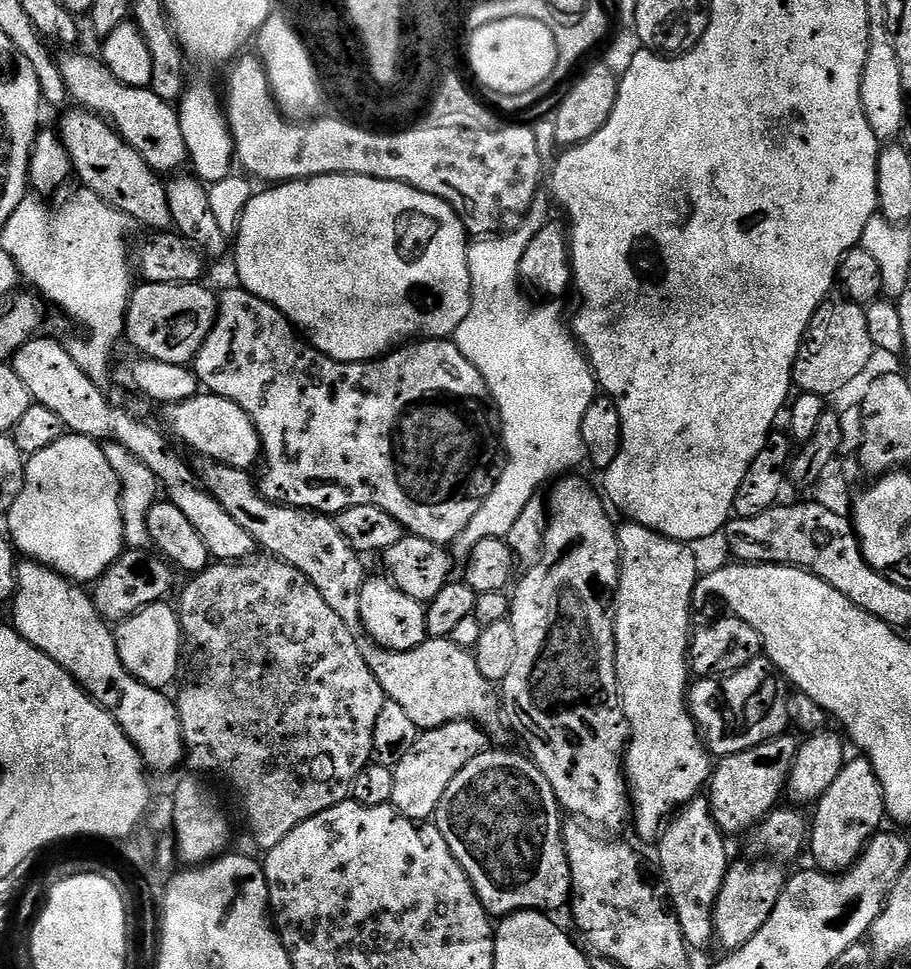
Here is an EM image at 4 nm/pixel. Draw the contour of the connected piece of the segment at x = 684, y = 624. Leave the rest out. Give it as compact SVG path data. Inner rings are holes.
M621 523L618 535L620 585L614 605L616 677L620 683L620 701L624 704L624 717L628 720L630 733L624 766L634 828L636 824L636 832L642 839L655 841L669 817L701 795L714 771L713 757L705 748L700 733L696 731L696 721L688 710L690 645L694 631L692 595L696 592L696 582L698 586L696 556L688 549L691 547L687 543L666 538L641 524Z

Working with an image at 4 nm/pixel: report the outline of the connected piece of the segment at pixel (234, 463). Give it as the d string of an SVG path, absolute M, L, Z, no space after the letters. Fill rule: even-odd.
M197 394L189 400L167 405L166 412L167 431L186 447L193 448L198 455L212 460L208 462L215 462L225 468L236 468L239 472L248 472L255 464L257 467L261 463L260 435L250 414L246 414L238 402L230 402L230 398L211 394Z

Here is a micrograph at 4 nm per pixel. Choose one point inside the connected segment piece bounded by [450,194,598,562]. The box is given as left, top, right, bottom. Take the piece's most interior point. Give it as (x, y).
(541, 382)

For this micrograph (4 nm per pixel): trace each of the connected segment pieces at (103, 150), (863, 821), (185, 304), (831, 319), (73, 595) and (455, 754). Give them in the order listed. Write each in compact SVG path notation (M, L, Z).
M72 106L64 114L58 135L72 163L73 173L77 177L80 175L84 183L81 185L98 194L112 208L127 214L129 221L136 223L137 220L148 228L156 228L152 230L171 229L172 215L165 181L146 163L142 154L127 144L107 120L87 112L85 108Z
M866 758L860 760L849 759L842 766L838 778L834 778L830 790L820 796L815 801L813 811L810 816L810 852L817 860L819 867L827 873L839 874L845 873L860 858L867 845L871 842L873 836L881 831L880 823L886 820L884 811L884 795L882 786L878 782L878 774L874 774L874 766Z
M141 283L128 303L126 340L140 351L141 357L161 360L167 364L191 365L202 342L210 334L216 321L218 296L203 288L203 283L150 284Z
M829 298L820 305L820 309L812 315L808 332L800 343L800 353L792 367L792 383L800 392L831 398L847 384L854 383L867 370L874 355L864 308L844 298L836 299Z
M27 558L19 561L16 577L16 595L10 601L13 620L11 623L21 638L45 652L50 658L54 658L58 666L62 666L76 679L76 683L88 693L90 699L98 702L116 719L118 726L122 726L130 742L134 742L134 746L140 751L144 767L149 773L172 772L179 764L183 765L186 760L186 749L175 699L171 695L168 697L167 691L151 688L141 680L135 680L126 670L126 666L122 666L122 658L118 658L115 631L108 621L103 620L98 614L91 595L87 591L83 592L80 589L83 587L77 586L65 576L59 576L53 568Z
M459 720L446 726L421 731L414 746L410 746L410 754L406 754L406 758L402 758L402 762L395 766L392 807L411 820L431 821L442 802L442 794L446 794L446 786L454 782L456 775L478 753L489 747L488 740L489 733L471 720Z

